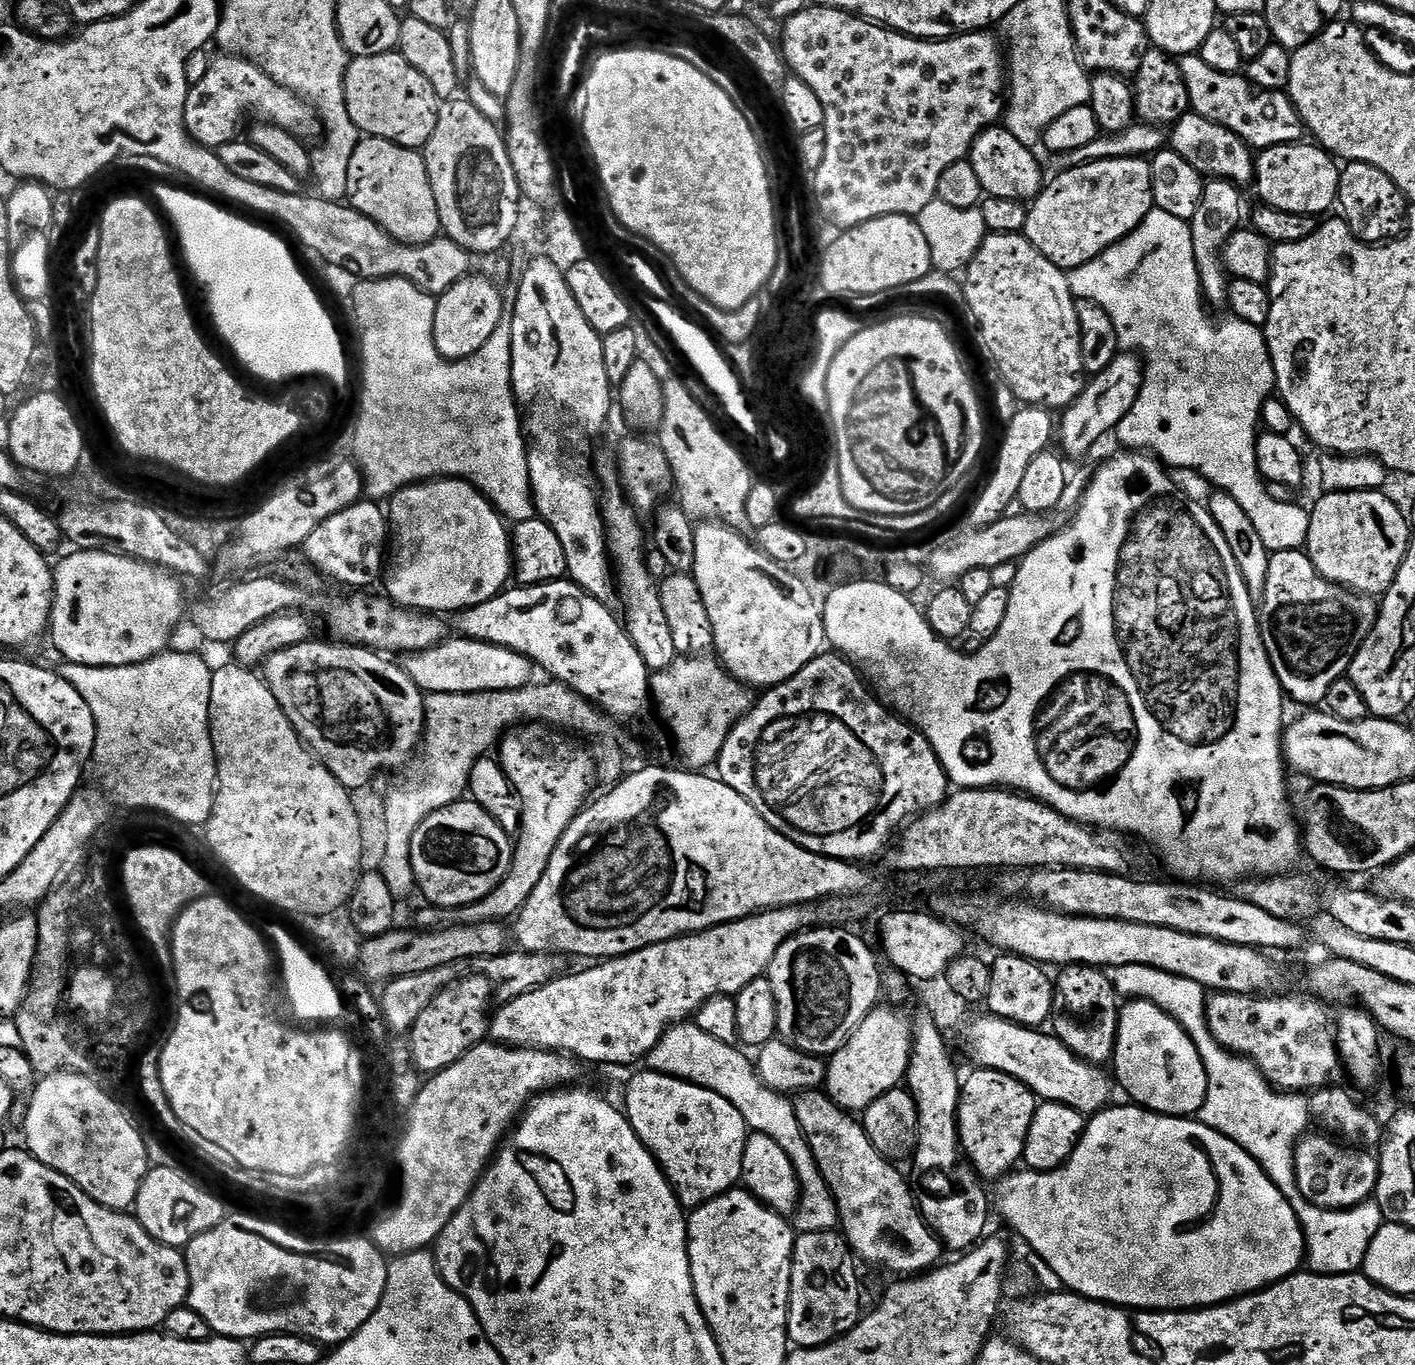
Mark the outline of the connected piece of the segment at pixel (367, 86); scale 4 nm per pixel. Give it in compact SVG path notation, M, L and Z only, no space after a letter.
M393 50L374 54L373 56L357 56L351 61L344 75L344 93L346 94L346 110L354 122L354 126L365 137L377 140L389 140L403 148L423 149L428 143L430 134L434 134L434 126L440 113L441 101L434 94L434 86L406 62L399 51Z

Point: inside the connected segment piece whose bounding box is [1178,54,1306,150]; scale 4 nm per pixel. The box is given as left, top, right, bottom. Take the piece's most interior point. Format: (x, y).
(1230, 100)

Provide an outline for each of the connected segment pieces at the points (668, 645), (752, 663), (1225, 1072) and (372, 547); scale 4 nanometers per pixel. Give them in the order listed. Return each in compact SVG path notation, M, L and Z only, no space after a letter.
M626 498L623 500L604 500L602 515L609 533L609 551L615 565L619 567L618 594L626 616L624 627L639 654L642 655L643 661L646 662L649 671L664 670L676 661L678 653L674 646L673 632L670 630L669 622L663 613L657 581L655 578L653 580L645 562L641 560L640 550L642 542L646 538L643 525L639 525L636 532L632 532L634 521L639 519L639 515Z
M715 518L705 519L703 522L695 525L694 536L694 564L690 575L696 580L698 590L702 594L702 602L706 606L706 614L708 615L708 627L712 630L712 644L716 648L715 655L718 657L721 664L728 669L728 673L745 686L753 686L760 688L759 690L767 690L775 688L777 684L786 682L790 678L794 678L794 674L798 674L798 670L802 670L808 665L814 657L821 655L826 648L826 637L824 634L824 613L812 601L812 592L790 572L787 567L781 566L761 547L757 546L753 541L748 541L744 537L743 531L737 530L731 524L723 523Z
M1196 1028L1196 1038L1193 1042L1196 1043L1198 1054L1201 1055L1201 1061L1205 1064L1205 1072L1208 1075L1205 1102L1198 1113L1200 1123L1238 1142L1238 1146L1242 1146L1242 1150L1246 1150L1246 1154L1253 1156L1258 1166L1262 1166L1270 1182L1274 1182L1274 1186L1282 1190L1282 1194L1288 1199L1290 1206L1296 1211L1297 1218L1300 1219L1300 1228L1304 1232L1306 1245L1306 1260L1315 1271L1329 1276L1360 1272L1363 1269L1364 1255L1367 1252L1369 1255L1376 1239L1376 1232L1385 1223L1384 1214L1375 1199L1365 1200L1364 1203L1355 1204L1351 1208L1320 1208L1319 1205L1312 1204L1298 1190L1294 1174L1294 1154L1297 1140L1305 1135L1307 1128L1304 1127L1310 1124L1309 1097L1299 1092L1285 1092L1273 1088L1250 1059L1224 1048L1212 1037L1210 1029L1204 1032L1204 1028Z
M364 498L359 502L352 504L350 507L335 513L333 516L326 517L313 533L306 538L302 545L304 552L303 559L307 561L311 567L315 568L321 577L329 576L332 580L338 580L342 584L350 584L354 590L368 590L376 579L381 579L382 569L386 564L386 548L384 552L384 539L390 536L390 521L386 515L385 509L380 508L379 503L373 502L371 499Z

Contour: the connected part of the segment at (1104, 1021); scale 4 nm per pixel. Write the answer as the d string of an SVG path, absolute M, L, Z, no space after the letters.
M1071 964L1063 967L1053 981L1054 1010L1053 1033L1077 1056L1097 1066L1113 1059L1115 1036L1118 1026L1118 993L1111 977L1090 964Z

